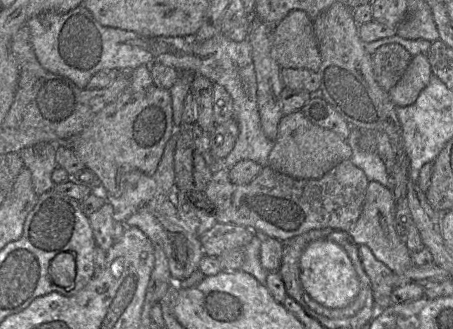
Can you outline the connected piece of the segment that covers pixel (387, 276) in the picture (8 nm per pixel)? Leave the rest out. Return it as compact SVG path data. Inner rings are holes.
M359 246L359 256L371 282L377 312L388 308L392 305L391 294L395 289L396 275L375 258L368 246Z

